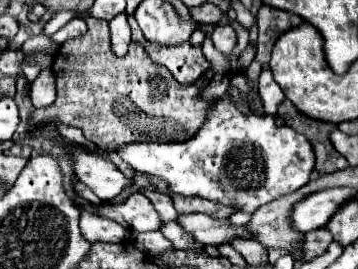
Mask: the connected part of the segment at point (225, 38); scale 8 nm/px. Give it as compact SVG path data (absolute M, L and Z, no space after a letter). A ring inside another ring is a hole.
M219 26L219 28L215 28L215 32L213 32L213 44L215 44L215 48L217 48L221 54L229 56L229 54L233 52L235 44L237 44L237 40L235 40L235 30L229 28L229 26Z

